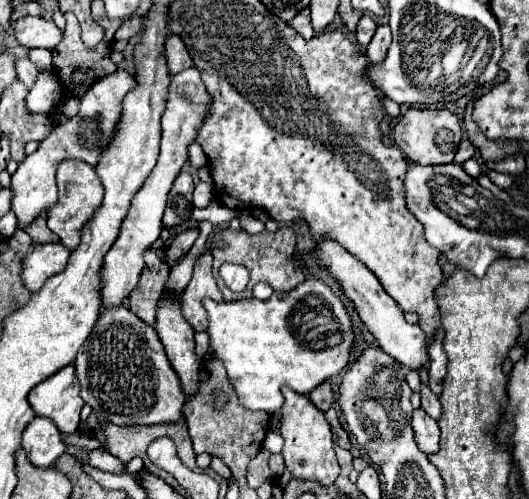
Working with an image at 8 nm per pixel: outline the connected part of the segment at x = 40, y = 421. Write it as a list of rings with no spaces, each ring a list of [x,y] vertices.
[[[35,418],[23,432],[23,450],[33,466],[51,468],[65,452],[63,436],[57,426],[47,418]]]

